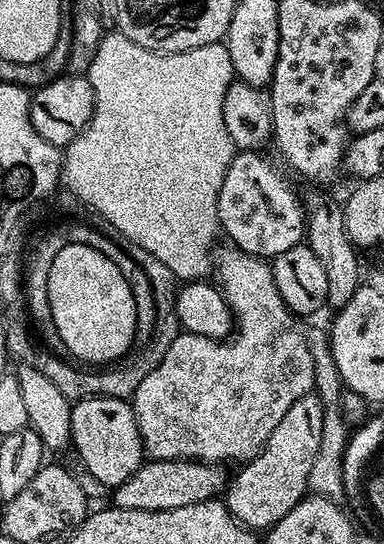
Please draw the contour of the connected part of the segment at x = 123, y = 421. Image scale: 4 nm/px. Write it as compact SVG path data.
M89 397L76 401L71 408L70 432L73 450L83 462L84 471L97 478L106 489L120 486L145 462L134 407L126 400Z

